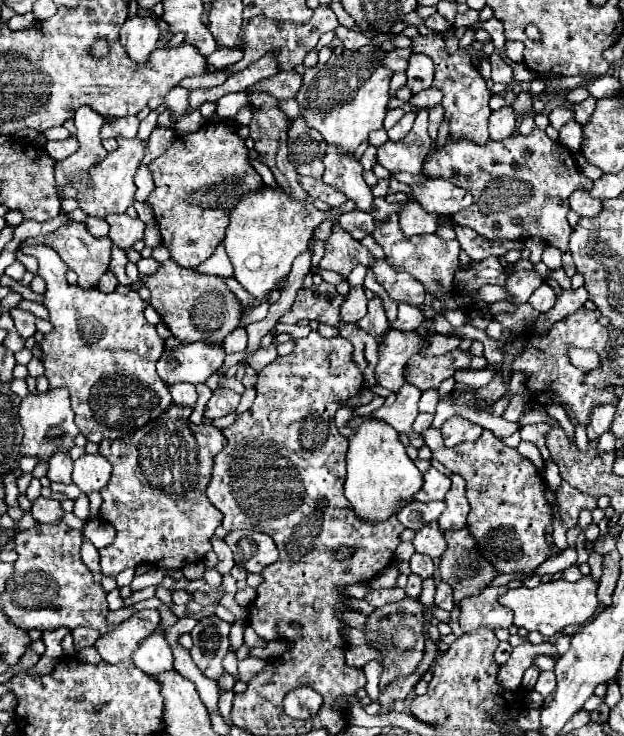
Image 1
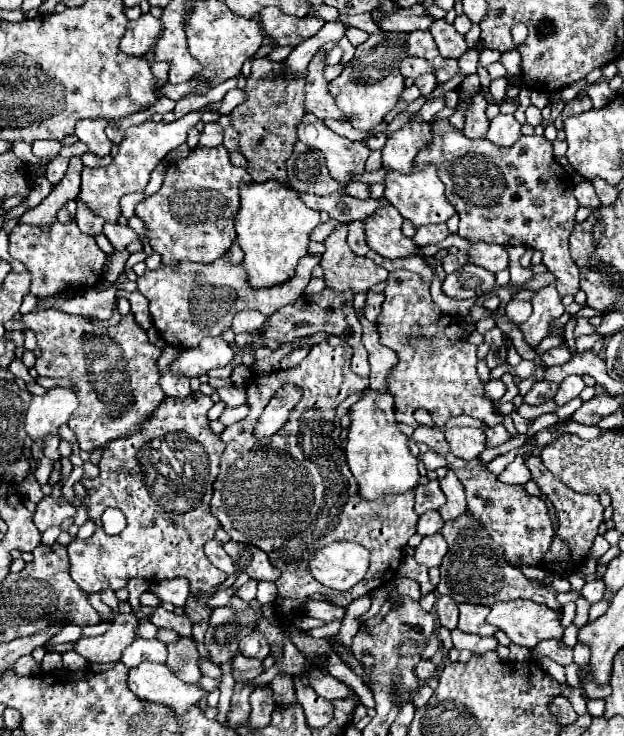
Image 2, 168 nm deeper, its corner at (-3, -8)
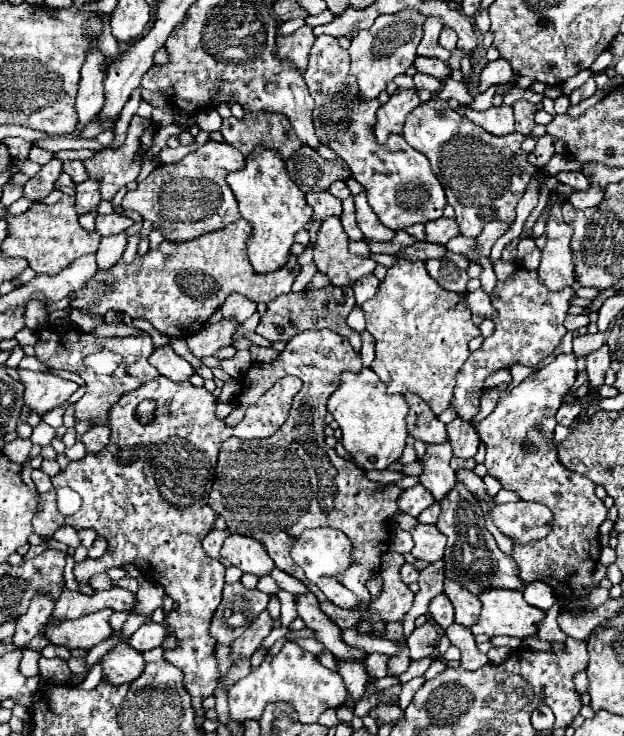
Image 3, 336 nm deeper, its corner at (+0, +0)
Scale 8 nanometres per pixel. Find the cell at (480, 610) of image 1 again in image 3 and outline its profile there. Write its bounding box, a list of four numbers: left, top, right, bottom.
[443,579,481,627]

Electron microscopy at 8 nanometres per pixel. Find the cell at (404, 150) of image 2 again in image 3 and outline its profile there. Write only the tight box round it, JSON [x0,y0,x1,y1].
[375,89,419,143]

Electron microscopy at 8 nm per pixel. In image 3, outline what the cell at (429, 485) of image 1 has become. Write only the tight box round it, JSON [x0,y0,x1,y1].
[397,483,435,517]

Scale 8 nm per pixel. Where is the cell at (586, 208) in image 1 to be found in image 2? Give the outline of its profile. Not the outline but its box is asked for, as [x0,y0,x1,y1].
[574,181,602,209]

